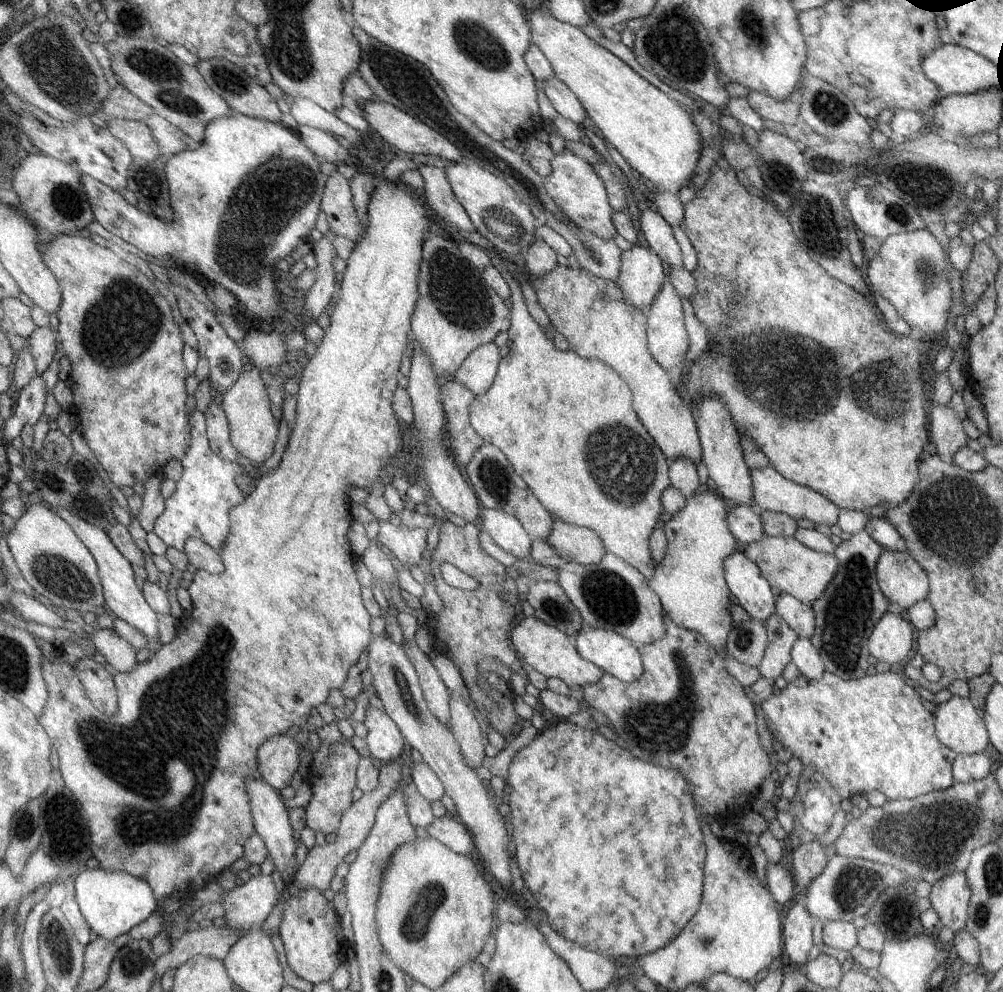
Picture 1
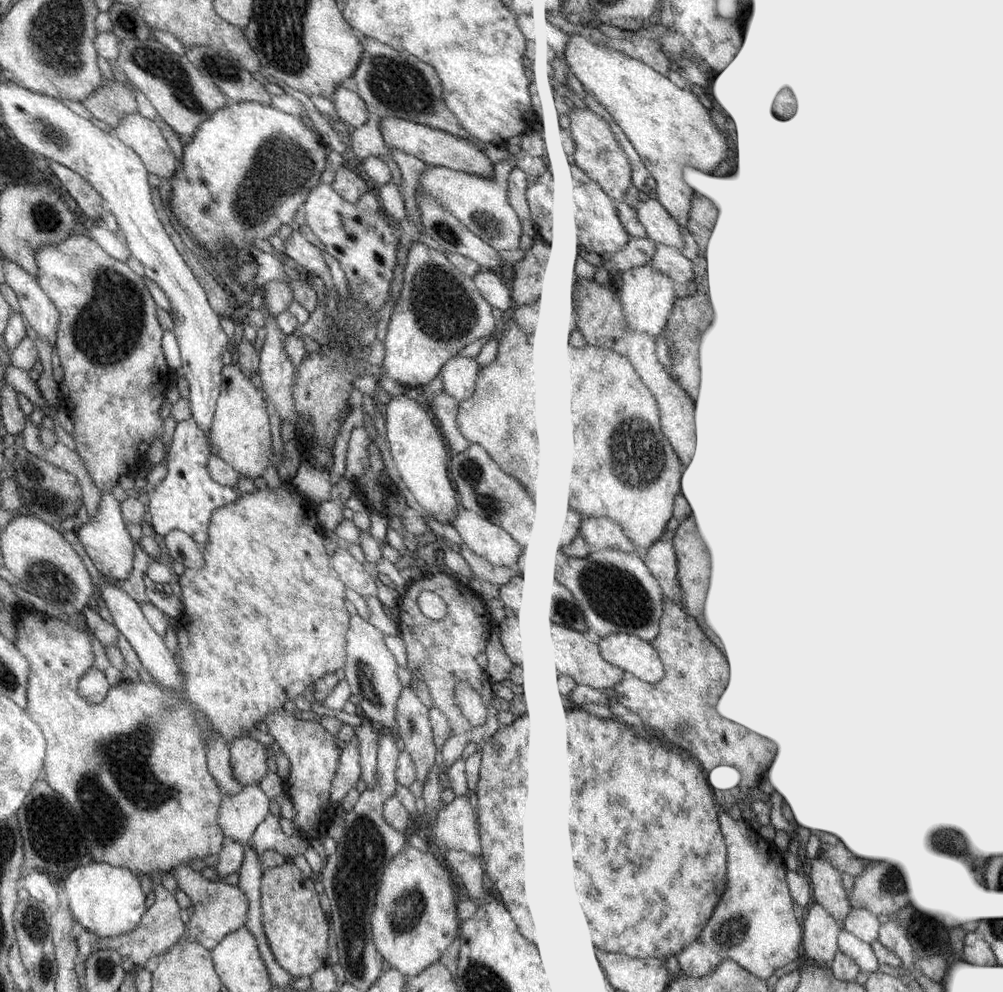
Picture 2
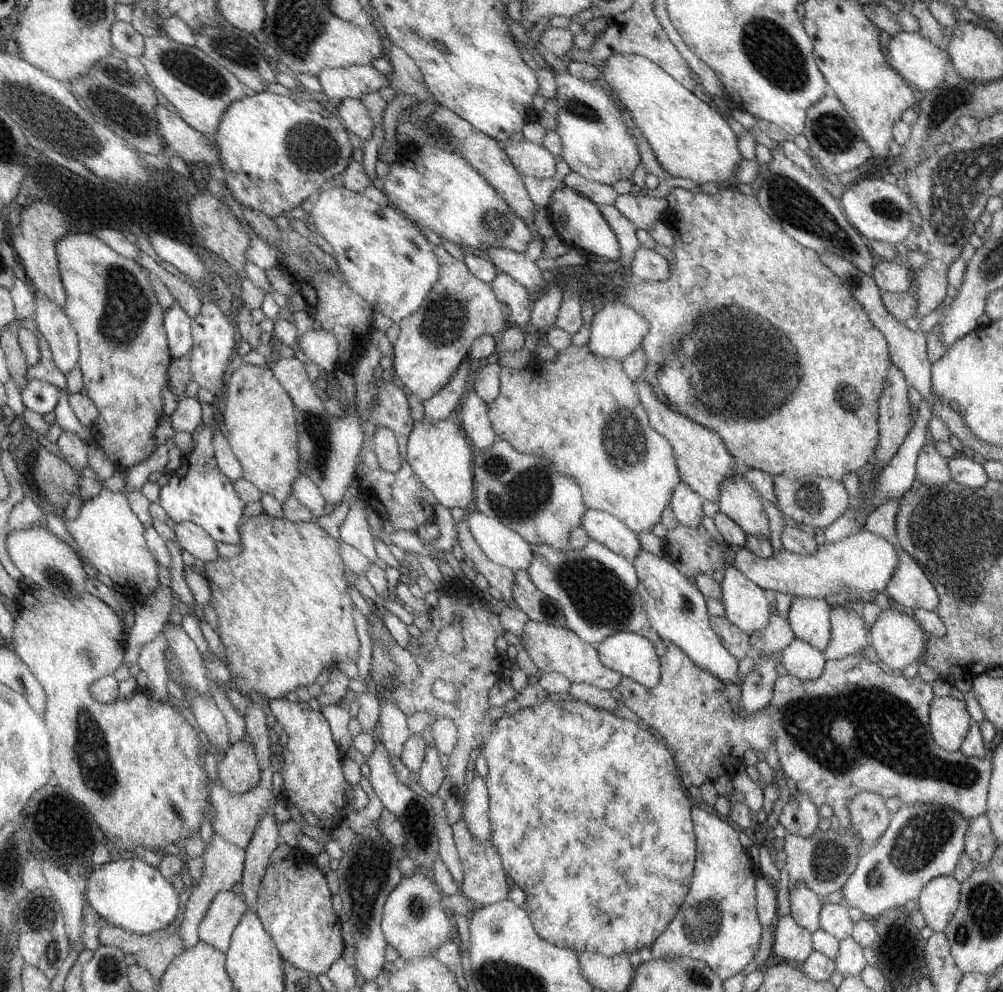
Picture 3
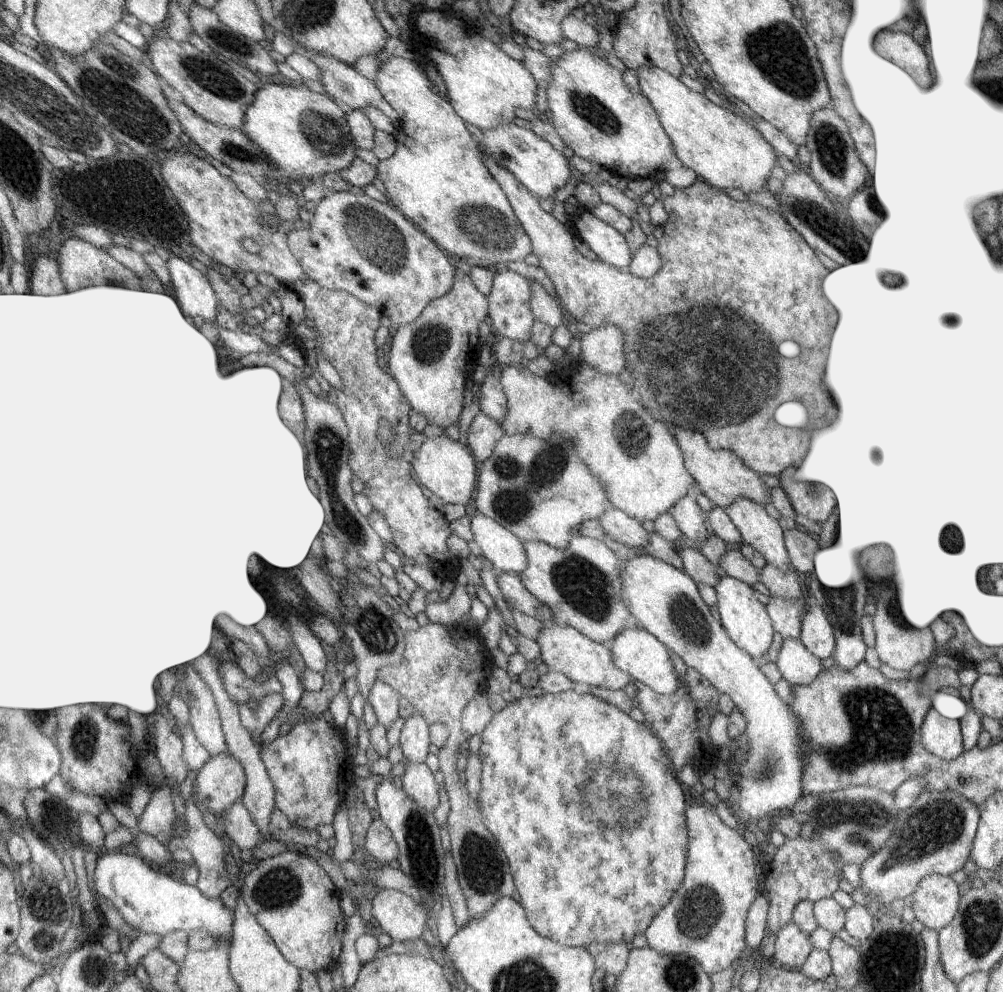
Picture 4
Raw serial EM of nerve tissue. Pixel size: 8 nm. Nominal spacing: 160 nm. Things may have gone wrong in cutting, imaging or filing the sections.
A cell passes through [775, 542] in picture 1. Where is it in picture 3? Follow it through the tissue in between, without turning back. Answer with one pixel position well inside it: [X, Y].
[863, 562]

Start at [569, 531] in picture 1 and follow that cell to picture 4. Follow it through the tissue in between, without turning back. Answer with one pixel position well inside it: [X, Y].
[626, 531]

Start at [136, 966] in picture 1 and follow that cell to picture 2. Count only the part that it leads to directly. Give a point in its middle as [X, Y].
[105, 975]

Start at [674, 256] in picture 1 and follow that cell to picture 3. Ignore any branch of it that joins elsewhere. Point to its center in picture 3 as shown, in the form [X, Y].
[641, 211]

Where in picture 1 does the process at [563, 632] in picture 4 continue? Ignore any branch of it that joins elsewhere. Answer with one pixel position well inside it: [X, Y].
[546, 650]

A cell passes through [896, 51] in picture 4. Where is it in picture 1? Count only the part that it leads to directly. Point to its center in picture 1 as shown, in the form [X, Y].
[954, 70]

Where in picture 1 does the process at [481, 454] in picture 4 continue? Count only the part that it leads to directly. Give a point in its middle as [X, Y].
[456, 398]

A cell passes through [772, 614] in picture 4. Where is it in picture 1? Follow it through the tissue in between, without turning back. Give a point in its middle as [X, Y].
[747, 642]

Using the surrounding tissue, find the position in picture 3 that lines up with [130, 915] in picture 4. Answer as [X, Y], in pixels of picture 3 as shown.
[130, 915]

